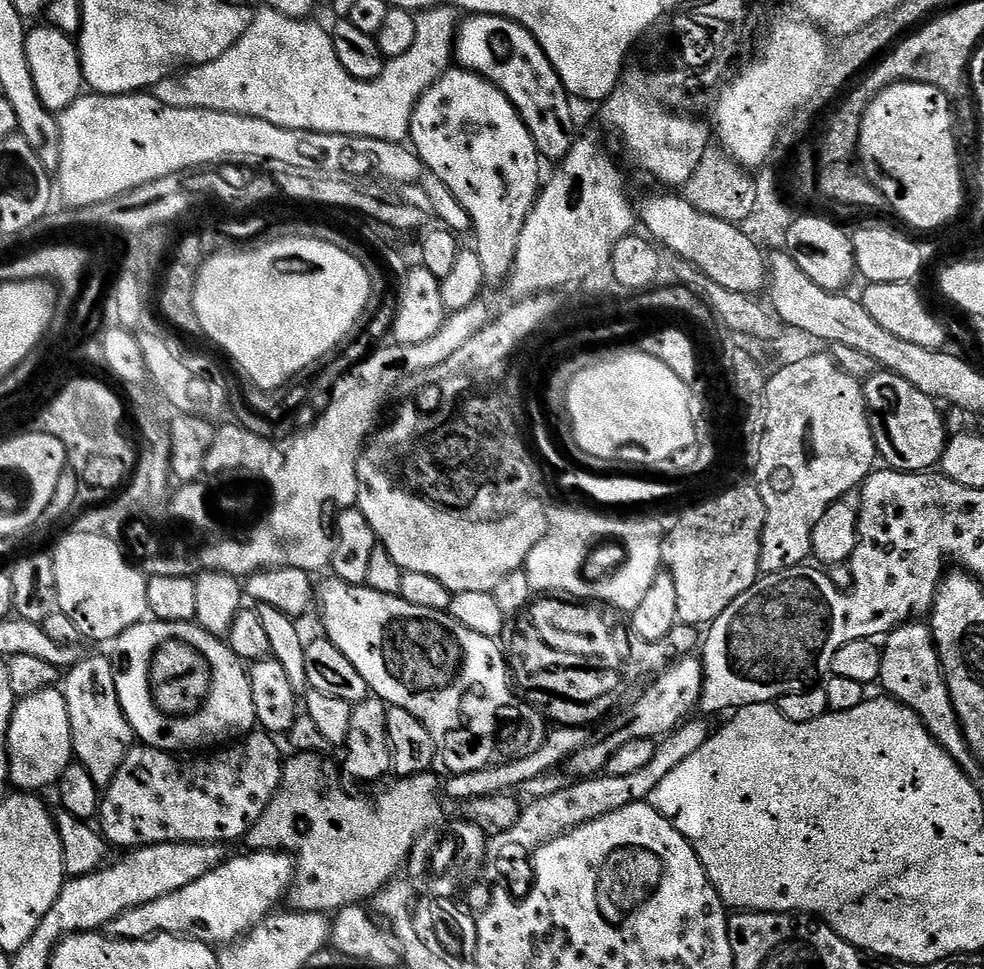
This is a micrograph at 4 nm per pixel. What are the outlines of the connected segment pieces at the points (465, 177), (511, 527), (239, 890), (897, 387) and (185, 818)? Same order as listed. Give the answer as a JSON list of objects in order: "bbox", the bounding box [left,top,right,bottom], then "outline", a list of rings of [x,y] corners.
[{"bbox":[408,66,542,291],"outline":[[[452,66],[420,96],[408,134],[411,147],[424,163],[425,169],[431,175],[433,172],[437,176],[435,179],[445,184],[450,194],[454,194],[454,198],[462,202],[466,214],[470,214],[474,237],[476,236],[474,250],[482,262],[485,287],[489,291],[502,288],[512,273],[522,226],[530,210],[536,205],[536,197],[542,187],[542,157],[530,130],[524,125],[523,118],[516,112],[506,94],[490,81],[476,72]]]},{"bbox":[358,462,549,593],"outline":[[[358,462],[358,478],[366,481],[360,512],[366,514],[366,522],[370,522],[377,541],[388,551],[390,558],[394,558],[405,572],[430,574],[430,578],[438,578],[438,582],[453,593],[466,590],[491,593],[506,574],[514,574],[514,570],[524,567],[528,557],[535,553],[538,542],[548,533],[549,513],[546,508],[536,508],[536,504],[528,504],[528,508],[523,508],[513,520],[504,520],[504,524],[463,524],[460,520],[440,516],[440,512],[432,512],[432,508],[424,508],[420,500],[412,500],[412,496],[404,496],[404,492],[396,492],[396,488],[388,484],[388,479],[367,462]]]},{"bbox":[103,851,294,946],"outline":[[[245,851],[245,856],[225,859],[223,864],[210,870],[210,874],[202,874],[198,882],[190,882],[190,886],[182,886],[182,890],[174,890],[162,898],[154,898],[154,902],[146,902],[142,906],[134,906],[118,918],[114,918],[104,929],[103,935],[114,940],[146,940],[150,936],[182,936],[185,940],[197,940],[209,946],[227,946],[233,940],[239,940],[248,931],[263,922],[267,916],[273,915],[276,903],[281,903],[286,889],[294,876],[294,860],[287,852]]]},{"bbox":[862,370,950,472],"outline":[[[877,370],[862,384],[868,421],[874,434],[876,450],[881,461],[897,472],[927,472],[939,465],[950,429],[944,425],[941,405],[931,400],[918,386],[910,386],[898,374]]]},{"bbox":[98,730,282,846],"outline":[[[253,730],[248,733],[247,736],[243,737],[239,742],[233,743],[231,746],[221,747],[219,750],[209,751],[207,754],[200,754],[197,760],[184,760],[188,758],[181,758],[179,755],[164,752],[161,748],[150,748],[147,746],[134,746],[127,754],[126,758],[122,762],[122,766],[118,770],[118,774],[114,774],[114,778],[112,779],[112,783],[108,785],[106,791],[103,793],[102,799],[100,801],[100,811],[98,813],[98,828],[102,833],[105,840],[109,842],[115,842],[115,840],[136,840],[137,845],[143,846],[145,844],[169,844],[170,842],[174,842],[175,840],[183,840],[189,844],[215,844],[217,842],[229,842],[228,840],[240,840],[243,841],[245,837],[247,837],[248,832],[254,826],[254,822],[258,822],[258,818],[262,818],[262,810],[266,810],[266,806],[270,801],[274,798],[274,794],[280,788],[280,773],[282,771],[282,755],[280,756],[280,748],[275,744],[273,737],[269,735],[269,733],[263,730]]]}]

